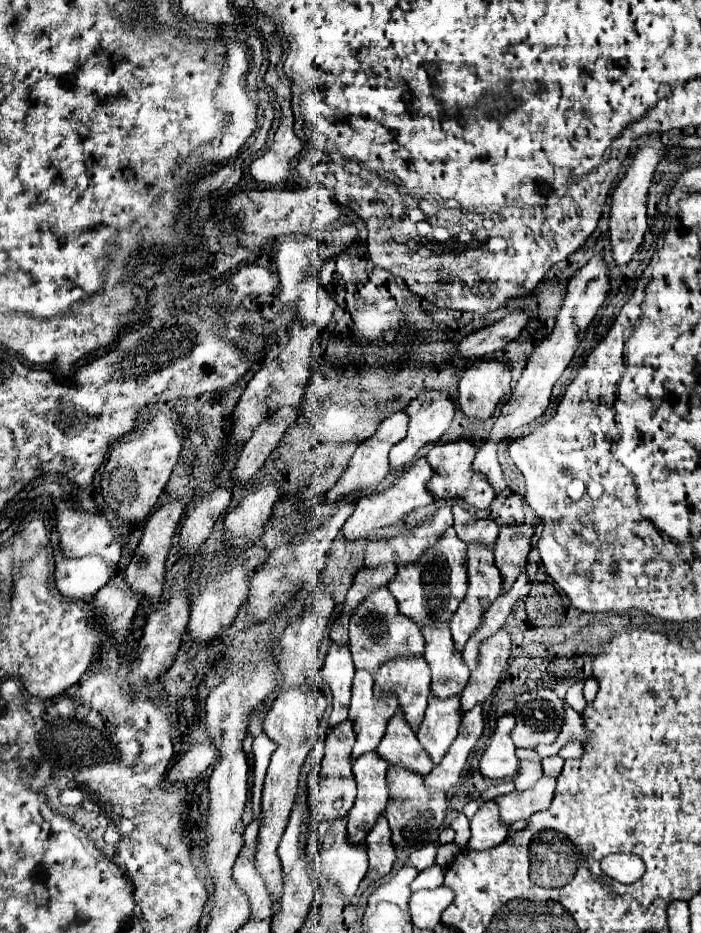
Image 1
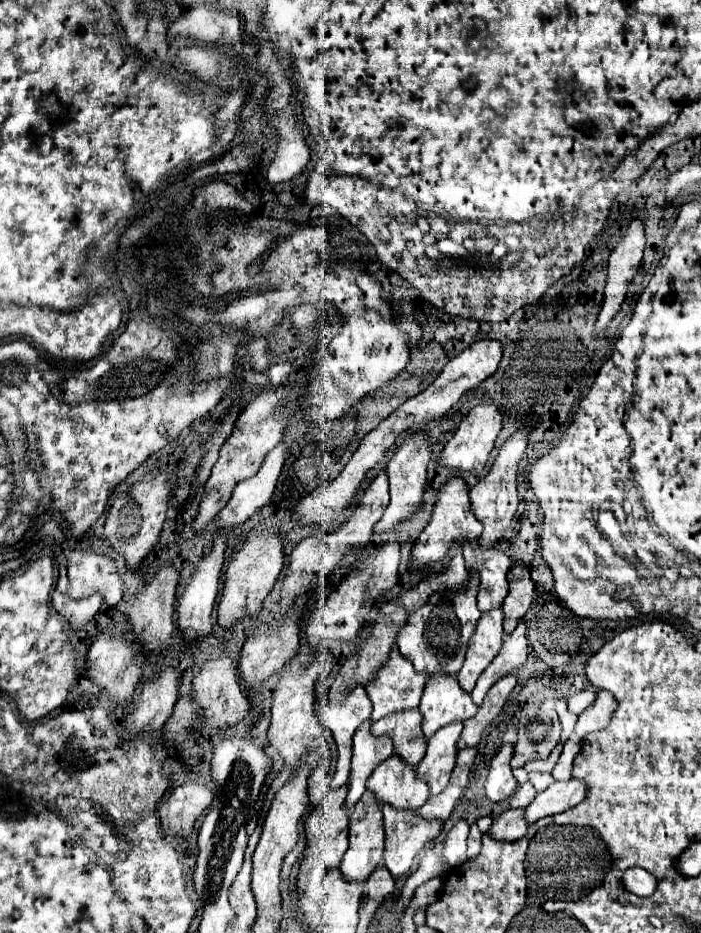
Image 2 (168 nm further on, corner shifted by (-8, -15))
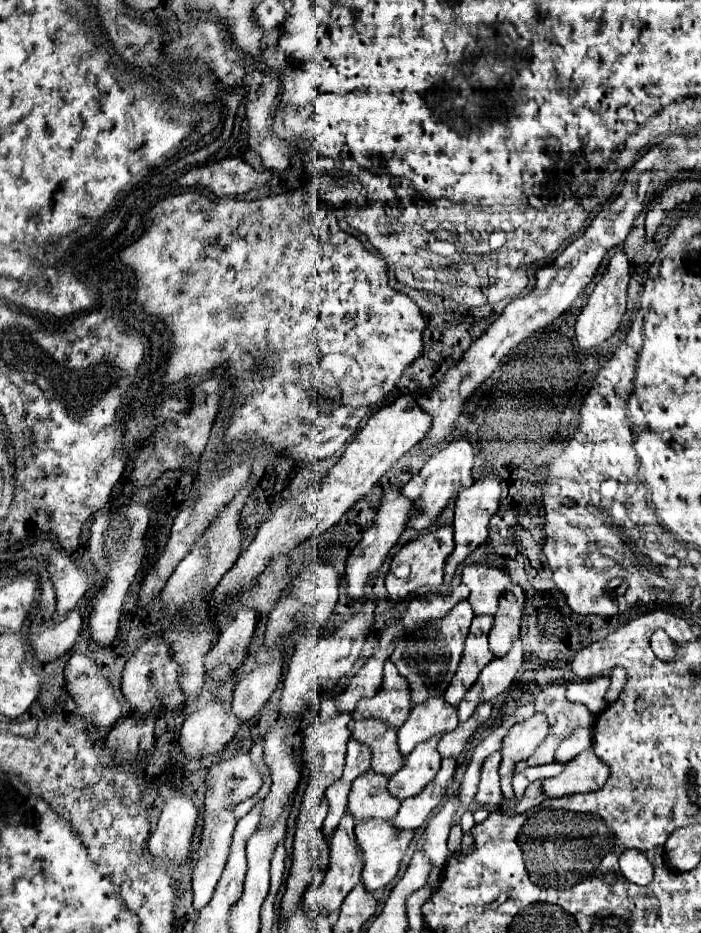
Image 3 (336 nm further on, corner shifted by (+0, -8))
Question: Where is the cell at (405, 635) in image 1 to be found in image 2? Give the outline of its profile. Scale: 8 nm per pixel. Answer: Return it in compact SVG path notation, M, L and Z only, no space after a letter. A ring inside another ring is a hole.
M393 647L385 667L377 671L375 681L365 687L373 703L371 719L377 721L391 713L417 709L425 683L425 675L417 673L409 659L405 659L399 649Z

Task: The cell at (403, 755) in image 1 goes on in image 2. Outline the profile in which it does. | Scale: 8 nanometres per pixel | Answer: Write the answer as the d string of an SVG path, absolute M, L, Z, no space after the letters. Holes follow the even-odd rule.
M389 757L367 779L377 803L391 805L397 811L417 811L429 799L429 787L417 779L415 769L397 757Z

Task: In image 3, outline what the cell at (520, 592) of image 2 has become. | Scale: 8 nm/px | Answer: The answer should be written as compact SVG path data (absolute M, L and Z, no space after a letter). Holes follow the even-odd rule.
M505 592L499 600L499 610L495 614L495 624L489 632L489 646L491 646L491 652L495 656L503 656L511 648L513 636L519 634L519 622L521 622L521 614L523 614L521 600L523 600L523 592Z

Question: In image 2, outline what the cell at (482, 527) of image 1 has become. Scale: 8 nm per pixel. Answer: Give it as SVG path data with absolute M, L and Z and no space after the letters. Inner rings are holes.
M469 543L463 545L463 557L465 557L465 563L467 563L467 569L469 567L477 567L477 575L479 575L479 591L477 591L477 609L481 613L487 613L491 609L497 609L503 605L503 599L509 591L507 587L507 573L509 573L509 567L511 567L511 561L509 557L495 549L495 547L477 547L473 549Z

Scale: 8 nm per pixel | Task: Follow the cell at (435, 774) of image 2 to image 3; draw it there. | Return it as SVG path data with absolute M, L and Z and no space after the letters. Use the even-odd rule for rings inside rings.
M435 734L433 738L417 744L409 758L405 758L403 768L391 776L389 792L399 800L409 796L417 796L439 772L441 754L437 752L437 742L443 734Z

